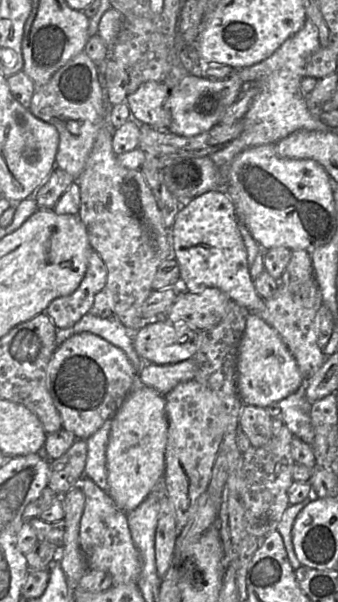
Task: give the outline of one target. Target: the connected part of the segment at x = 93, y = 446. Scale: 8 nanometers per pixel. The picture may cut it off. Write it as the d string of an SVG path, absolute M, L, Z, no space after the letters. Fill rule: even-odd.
M108 419L88 439L87 459L84 476L94 481L103 491L108 492L106 449L112 420Z

